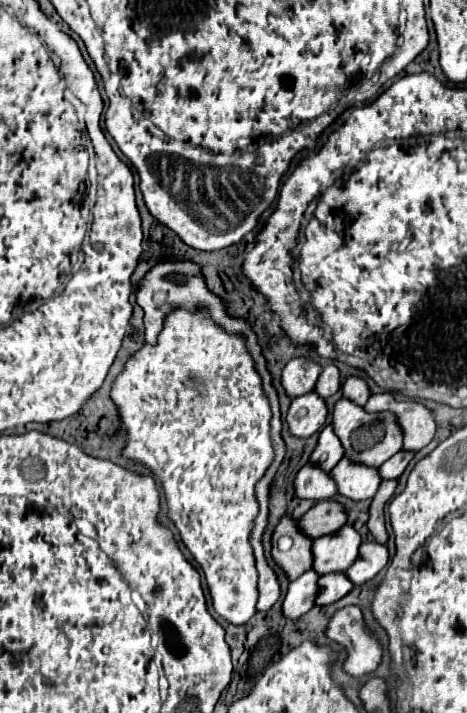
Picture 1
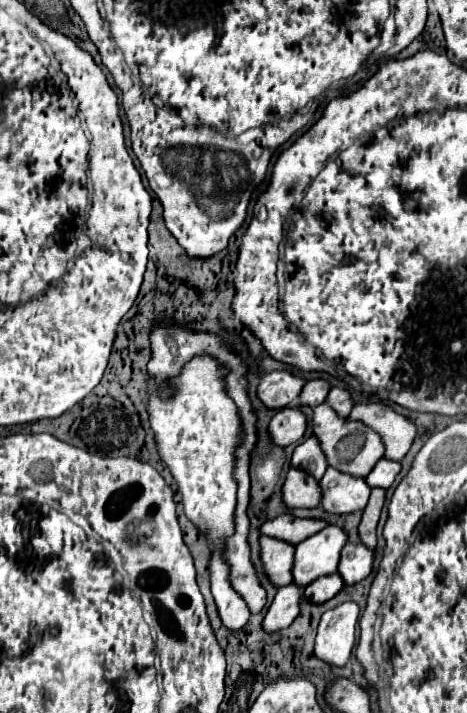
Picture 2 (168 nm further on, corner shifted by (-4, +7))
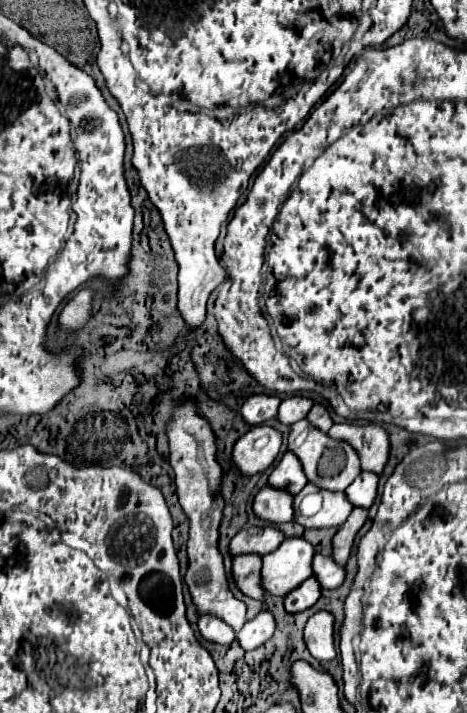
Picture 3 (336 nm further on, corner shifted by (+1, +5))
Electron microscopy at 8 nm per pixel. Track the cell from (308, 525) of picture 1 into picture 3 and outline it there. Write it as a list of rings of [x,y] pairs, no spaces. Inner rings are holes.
[[[243,527],[231,541],[229,541],[229,553],[233,557],[255,553],[255,555],[267,555],[279,547],[283,541],[283,533],[273,527]]]

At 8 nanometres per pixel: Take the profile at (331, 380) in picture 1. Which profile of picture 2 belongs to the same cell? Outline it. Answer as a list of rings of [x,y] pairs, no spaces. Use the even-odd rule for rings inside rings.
[[[312,379],[308,381],[308,385],[304,385],[302,393],[300,393],[300,405],[320,405],[326,401],[330,391],[330,383],[326,379]]]

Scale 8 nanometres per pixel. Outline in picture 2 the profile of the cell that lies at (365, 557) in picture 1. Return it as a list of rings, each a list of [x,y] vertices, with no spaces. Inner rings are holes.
[[[348,543],[344,547],[340,569],[338,573],[344,577],[346,585],[354,585],[362,579],[366,579],[374,565],[374,549],[366,547],[364,543]]]

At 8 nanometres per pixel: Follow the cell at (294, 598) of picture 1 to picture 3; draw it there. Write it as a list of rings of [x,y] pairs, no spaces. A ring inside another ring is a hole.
[[[261,611],[253,621],[247,621],[243,629],[237,633],[237,643],[245,649],[257,649],[261,647],[275,631],[275,621],[269,611]]]

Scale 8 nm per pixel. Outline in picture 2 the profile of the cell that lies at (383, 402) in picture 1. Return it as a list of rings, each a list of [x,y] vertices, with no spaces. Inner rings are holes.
[[[380,401],[358,403],[352,409],[350,417],[360,419],[366,425],[372,425],[372,429],[376,429],[384,437],[384,443],[386,443],[384,457],[394,461],[404,459],[404,455],[412,447],[418,433],[416,423],[412,419],[408,419],[406,415],[400,415],[394,407],[384,405]]]

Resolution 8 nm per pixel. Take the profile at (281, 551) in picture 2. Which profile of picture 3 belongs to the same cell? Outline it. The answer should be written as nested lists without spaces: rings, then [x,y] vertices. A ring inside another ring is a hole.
[[[239,555],[233,559],[231,575],[237,585],[237,589],[251,597],[251,599],[263,599],[265,591],[259,587],[259,555]]]

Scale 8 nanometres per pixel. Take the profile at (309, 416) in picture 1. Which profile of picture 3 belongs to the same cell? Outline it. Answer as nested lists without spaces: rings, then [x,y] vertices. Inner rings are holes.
[[[267,425],[249,429],[233,447],[233,463],[241,475],[263,473],[275,461],[281,447],[281,433]]]

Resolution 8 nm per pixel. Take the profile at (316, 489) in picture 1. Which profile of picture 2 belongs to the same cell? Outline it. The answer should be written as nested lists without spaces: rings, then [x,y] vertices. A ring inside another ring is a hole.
[[[290,469],[282,487],[282,497],[288,507],[318,507],[324,491],[320,481],[300,469]]]

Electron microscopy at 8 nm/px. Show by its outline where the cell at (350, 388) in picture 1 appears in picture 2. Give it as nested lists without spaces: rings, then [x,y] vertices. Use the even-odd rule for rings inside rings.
[[[332,387],[330,395],[328,395],[328,403],[336,409],[336,413],[340,413],[342,417],[348,417],[354,407],[352,391],[344,389],[344,387]]]

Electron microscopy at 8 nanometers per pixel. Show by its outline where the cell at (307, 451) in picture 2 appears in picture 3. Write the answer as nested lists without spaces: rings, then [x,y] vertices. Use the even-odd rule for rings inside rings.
[[[285,453],[279,465],[271,471],[267,485],[273,489],[285,489],[291,495],[297,495],[307,485],[307,479],[303,479],[303,467],[299,459],[295,459],[295,455],[291,453]]]

